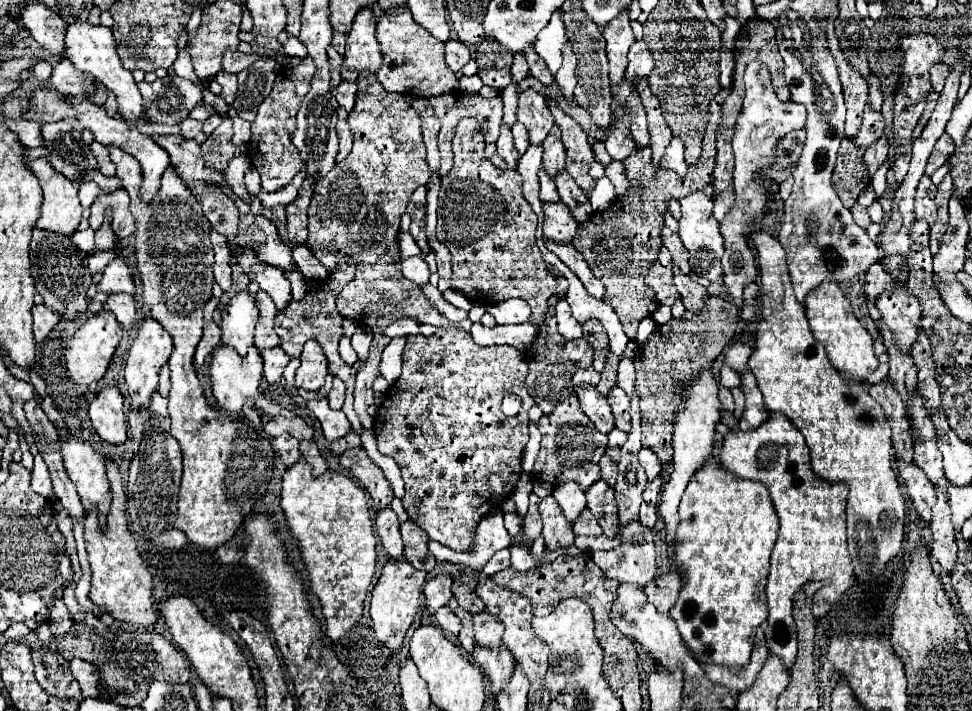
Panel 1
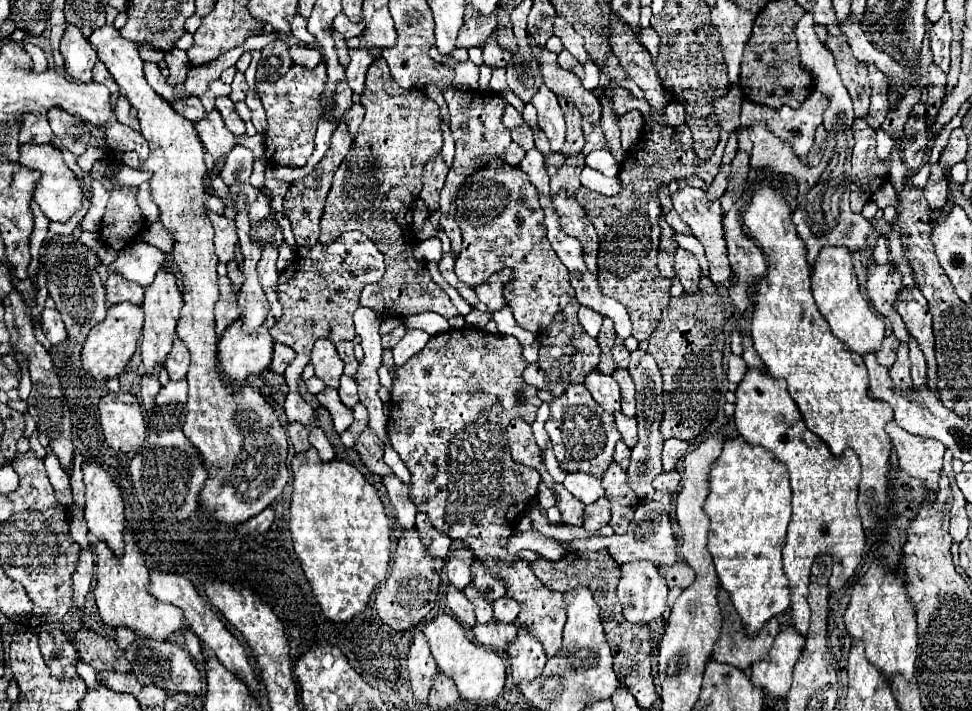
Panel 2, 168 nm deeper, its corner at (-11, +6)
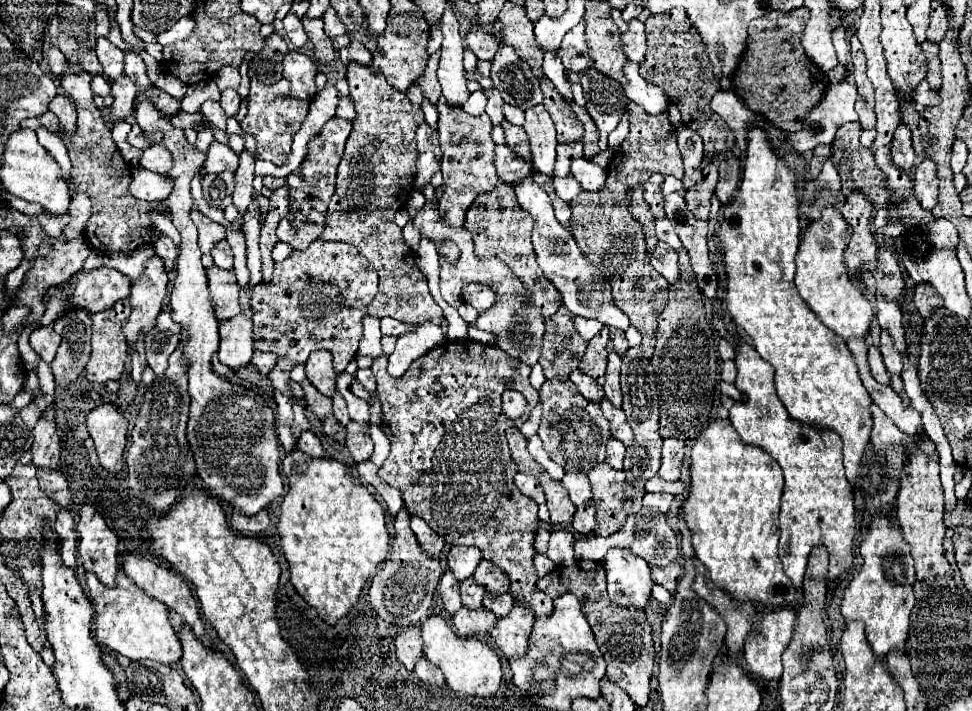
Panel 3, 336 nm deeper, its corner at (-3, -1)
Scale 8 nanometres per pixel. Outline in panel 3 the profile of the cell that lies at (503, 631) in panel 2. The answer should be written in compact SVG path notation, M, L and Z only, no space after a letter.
M462 607L452 617L452 623L454 623L458 635L462 635L462 637L484 637L494 629L496 621L498 621L496 615L492 615L486 609L472 611L468 607Z

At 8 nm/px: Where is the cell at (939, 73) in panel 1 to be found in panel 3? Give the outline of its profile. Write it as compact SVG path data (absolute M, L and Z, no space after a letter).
M932 3L932 21L928 27L928 41L940 43L944 33L946 33L946 9L940 3Z

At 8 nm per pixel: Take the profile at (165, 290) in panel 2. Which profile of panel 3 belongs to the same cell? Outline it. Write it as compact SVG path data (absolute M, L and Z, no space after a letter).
M154 255L152 261L146 263L144 275L132 283L130 291L132 315L128 317L128 323L124 323L124 335L132 349L140 335L144 337L156 327L156 317L162 313L162 301L166 297L166 285L168 275L164 263Z

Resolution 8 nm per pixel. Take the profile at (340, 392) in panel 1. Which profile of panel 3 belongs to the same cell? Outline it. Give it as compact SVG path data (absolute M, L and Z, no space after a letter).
M336 391L334 397L332 397L332 401L334 401L334 417L336 417L342 425L346 425L346 423L350 421L350 417L348 417L348 407L346 407L344 397Z

